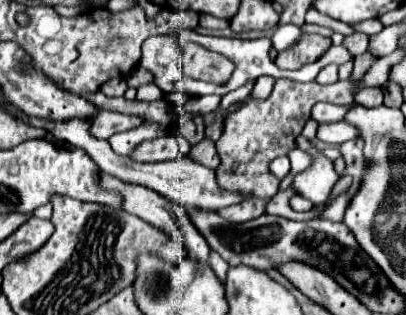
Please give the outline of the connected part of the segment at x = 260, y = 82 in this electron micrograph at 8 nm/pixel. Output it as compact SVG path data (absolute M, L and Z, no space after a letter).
M262 76L256 80L252 96L256 99L266 99L274 86L275 79L269 76Z

